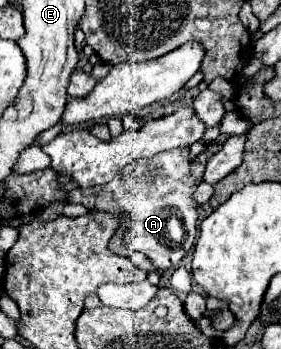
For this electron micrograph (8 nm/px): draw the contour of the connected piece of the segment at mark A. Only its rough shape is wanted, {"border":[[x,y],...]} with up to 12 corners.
{"border":[[166,150],[68,198],[124,212],[126,246],[156,268],[196,240],[206,160]]}

